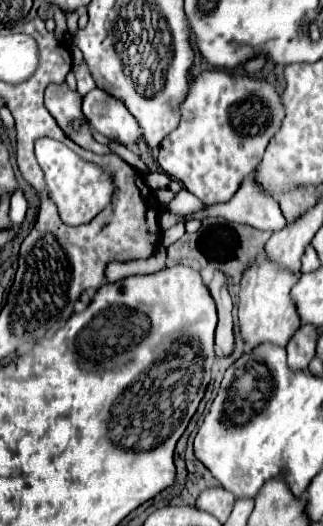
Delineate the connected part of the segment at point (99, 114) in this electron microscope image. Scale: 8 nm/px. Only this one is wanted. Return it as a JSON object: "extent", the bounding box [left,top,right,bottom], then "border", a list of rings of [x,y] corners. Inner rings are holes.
{"extent":[83,87,143,145],"border":[[[99,87],[83,97],[83,113],[91,125],[111,141],[121,145],[137,145],[143,141],[141,127],[127,107]]]}

